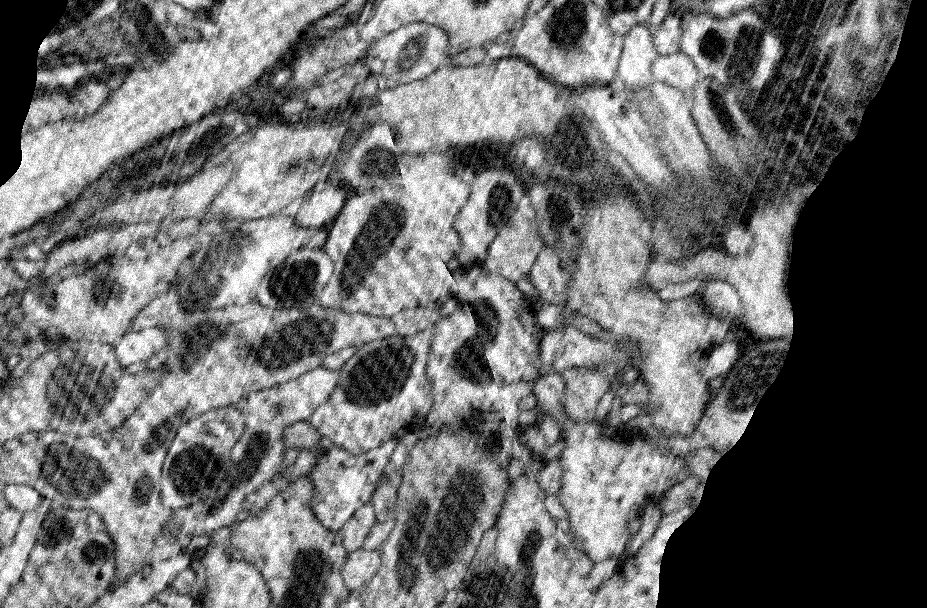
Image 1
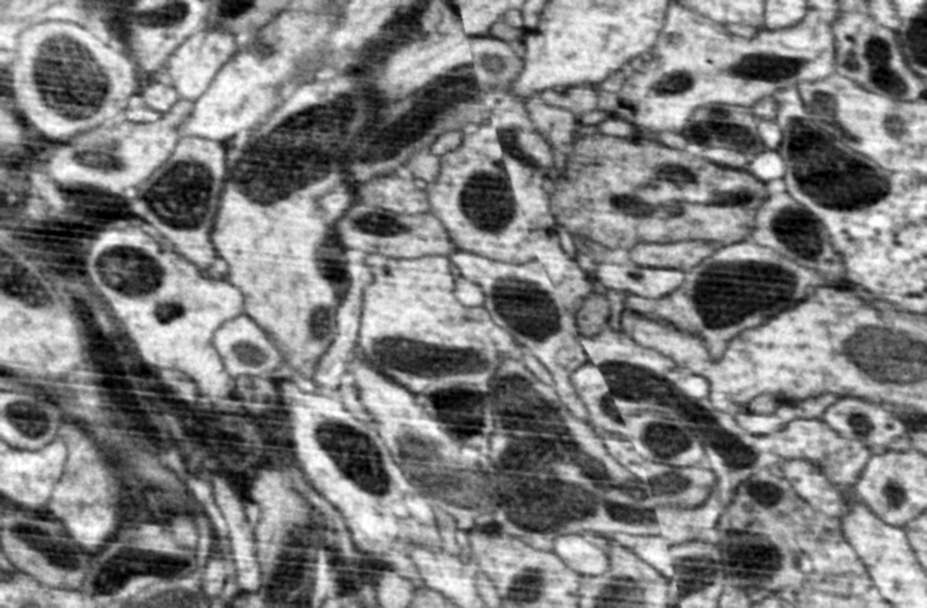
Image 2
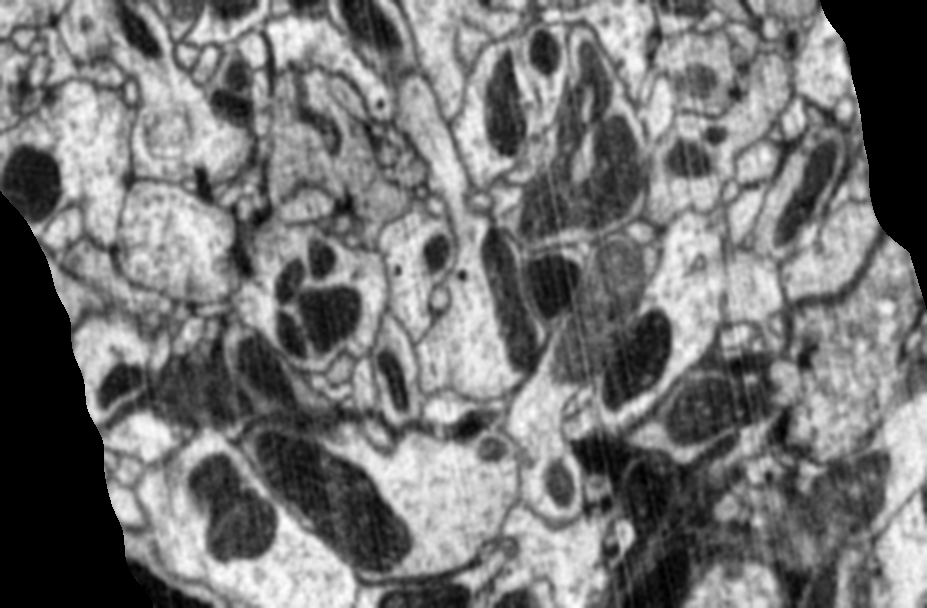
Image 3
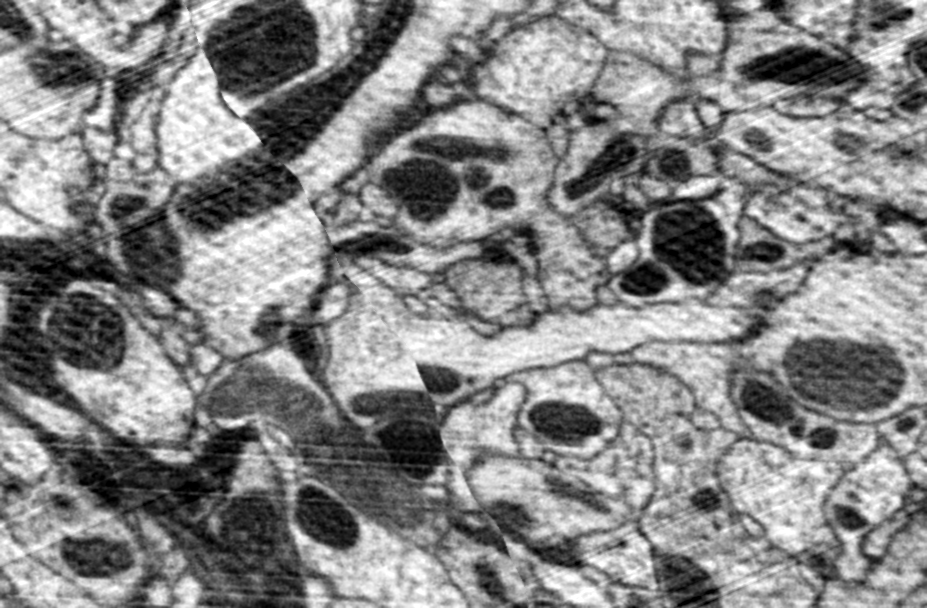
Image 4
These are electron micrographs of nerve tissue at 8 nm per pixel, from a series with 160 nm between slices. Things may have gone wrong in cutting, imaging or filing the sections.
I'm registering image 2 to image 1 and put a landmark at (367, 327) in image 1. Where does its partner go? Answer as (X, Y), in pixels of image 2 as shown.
(484, 333)

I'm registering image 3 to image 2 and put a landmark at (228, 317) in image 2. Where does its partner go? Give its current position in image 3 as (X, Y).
(533, 534)

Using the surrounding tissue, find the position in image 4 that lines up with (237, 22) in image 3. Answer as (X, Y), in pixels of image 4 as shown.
(726, 180)

